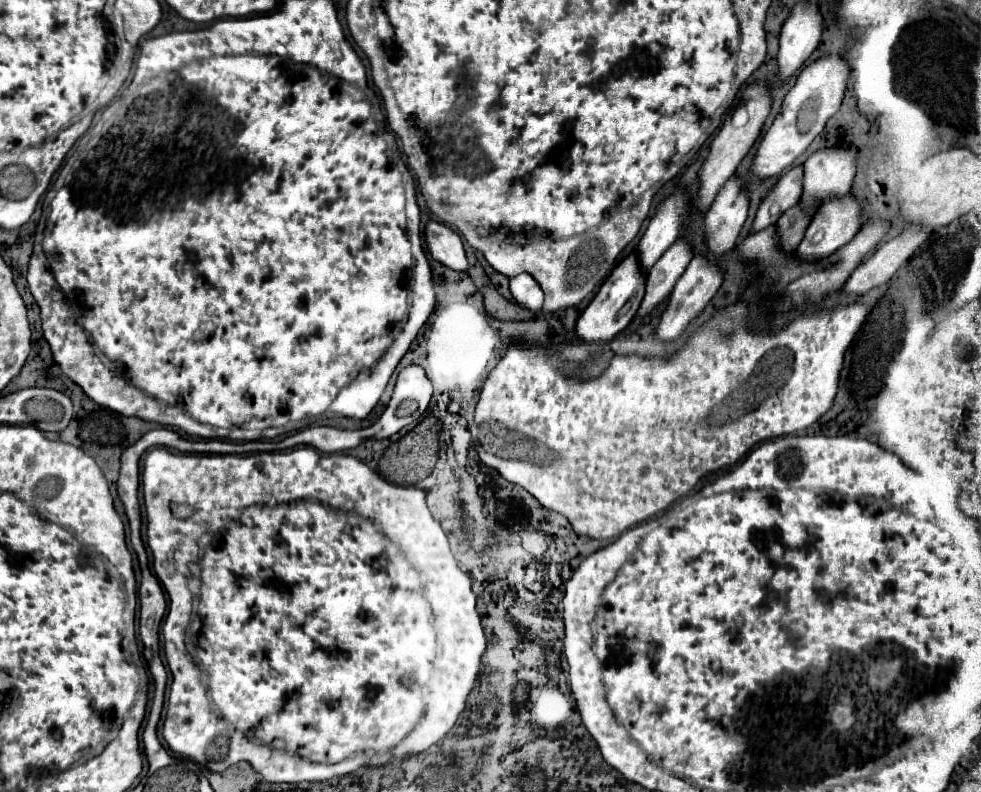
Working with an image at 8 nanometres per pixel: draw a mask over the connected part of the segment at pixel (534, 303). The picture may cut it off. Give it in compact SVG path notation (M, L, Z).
M519 274L511 280L511 296L531 312L539 312L543 306L543 290L529 274Z

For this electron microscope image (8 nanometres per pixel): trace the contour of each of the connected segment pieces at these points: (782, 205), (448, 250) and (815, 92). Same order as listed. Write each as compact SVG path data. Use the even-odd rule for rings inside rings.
M795 166L787 174L779 178L779 182L773 186L773 190L767 194L767 198L761 202L757 216L751 226L751 234L761 232L767 226L773 226L779 216L797 204L801 194L801 180L803 180L803 168Z
M429 222L425 226L425 240L431 256L441 262L443 266L457 270L457 272L467 272L467 256L463 248L463 240L457 232L453 232L449 226L439 224L439 222Z
M823 56L801 70L795 86L783 98L781 112L759 140L753 164L749 168L749 178L767 180L779 176L785 168L793 164L795 158L799 158L807 150L813 138L825 128L825 122L839 110L843 102L847 76L849 76L849 66L839 56Z

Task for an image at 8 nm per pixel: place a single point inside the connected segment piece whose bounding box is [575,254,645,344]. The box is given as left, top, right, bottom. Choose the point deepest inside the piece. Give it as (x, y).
(614, 305)

